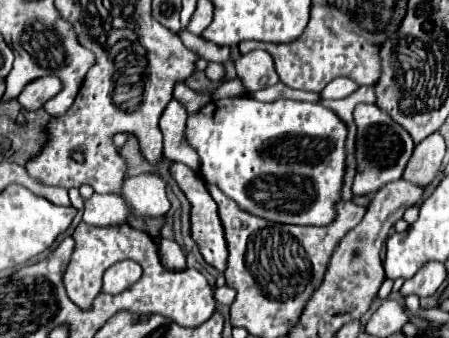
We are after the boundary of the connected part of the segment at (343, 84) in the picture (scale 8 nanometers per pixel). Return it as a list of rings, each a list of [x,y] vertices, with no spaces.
[[[334,79],[324,87],[324,91],[320,95],[322,95],[322,99],[342,99],[342,97],[352,95],[356,89],[358,89],[358,85],[352,79]]]

